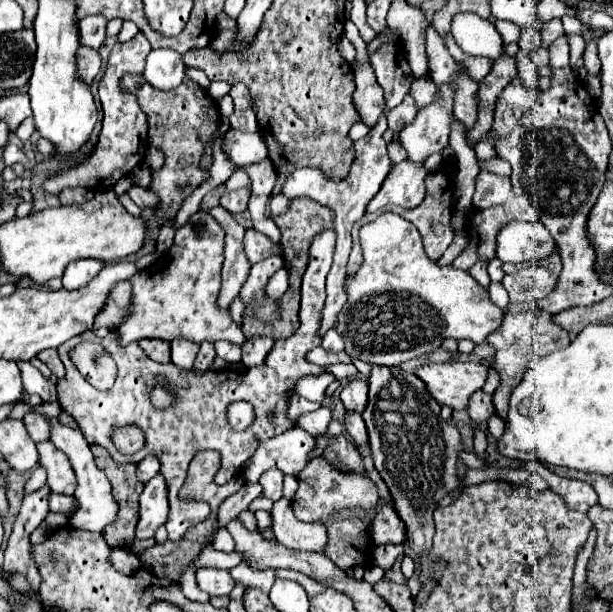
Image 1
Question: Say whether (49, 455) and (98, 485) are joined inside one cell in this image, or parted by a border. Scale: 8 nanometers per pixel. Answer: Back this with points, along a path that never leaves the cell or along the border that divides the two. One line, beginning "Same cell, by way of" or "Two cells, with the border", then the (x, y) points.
Two cells, with the border (50, 440), (60, 451), (66, 454), (66, 457), (68, 457), (69, 462), (72, 464), (72, 469), (77, 479), (73, 495)

